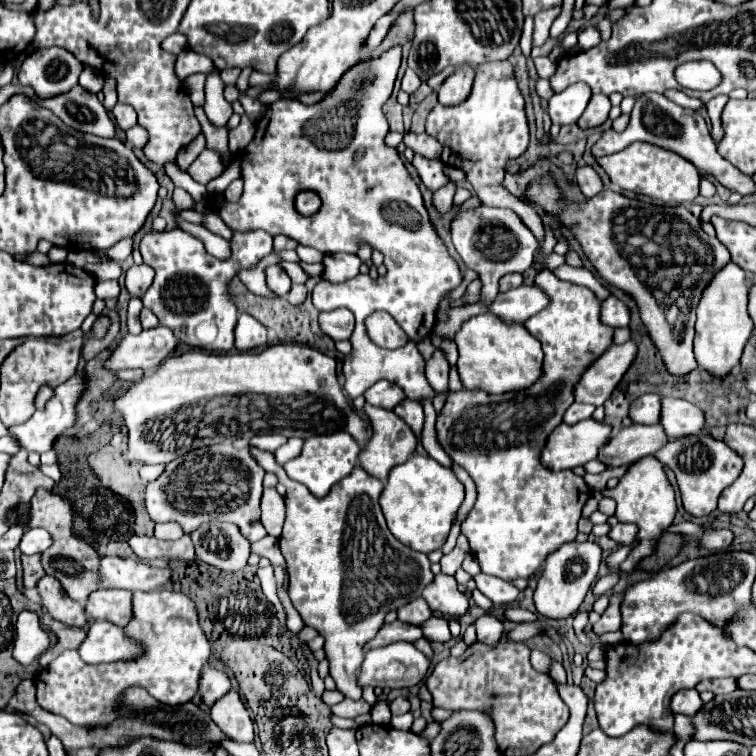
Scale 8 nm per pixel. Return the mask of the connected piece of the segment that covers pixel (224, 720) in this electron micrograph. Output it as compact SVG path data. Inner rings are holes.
M230 690L228 696L220 698L220 702L216 702L212 706L210 712L214 724L234 742L246 742L252 744L254 742L254 724L250 720L250 714L246 710L246 706L240 700L240 694L236 690Z

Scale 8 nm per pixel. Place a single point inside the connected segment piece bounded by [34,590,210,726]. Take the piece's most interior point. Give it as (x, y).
(175, 649)

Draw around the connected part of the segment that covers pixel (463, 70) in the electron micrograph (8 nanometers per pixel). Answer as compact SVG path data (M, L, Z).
M470 64L460 66L440 86L438 102L444 106L456 106L456 104L464 102L468 98L468 92L472 90L472 80L474 80L474 68Z

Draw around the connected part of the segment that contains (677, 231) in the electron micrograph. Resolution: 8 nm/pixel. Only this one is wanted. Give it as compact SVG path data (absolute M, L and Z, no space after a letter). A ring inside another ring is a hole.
M554 174L532 180L526 200L554 214L580 242L600 278L624 290L636 302L640 320L652 344L656 344L664 368L672 376L692 372L698 366L692 354L696 304L704 288L712 282L712 276L730 262L724 244L702 232L698 218L682 204L650 206L612 190L604 190L584 202L566 202Z

